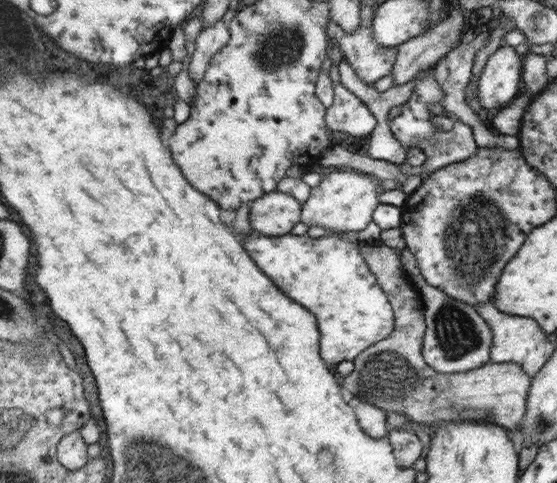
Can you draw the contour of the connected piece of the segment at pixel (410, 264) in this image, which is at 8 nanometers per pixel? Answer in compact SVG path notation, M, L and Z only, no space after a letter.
M406 248L400 250L403 267L411 276L414 285L422 294L426 313L426 337L422 340L422 357L425 363L435 372L441 374L466 373L478 369L488 361L489 347L492 335L489 324L477 313L473 306L447 296L444 292L423 281L423 276L417 269L414 255Z

